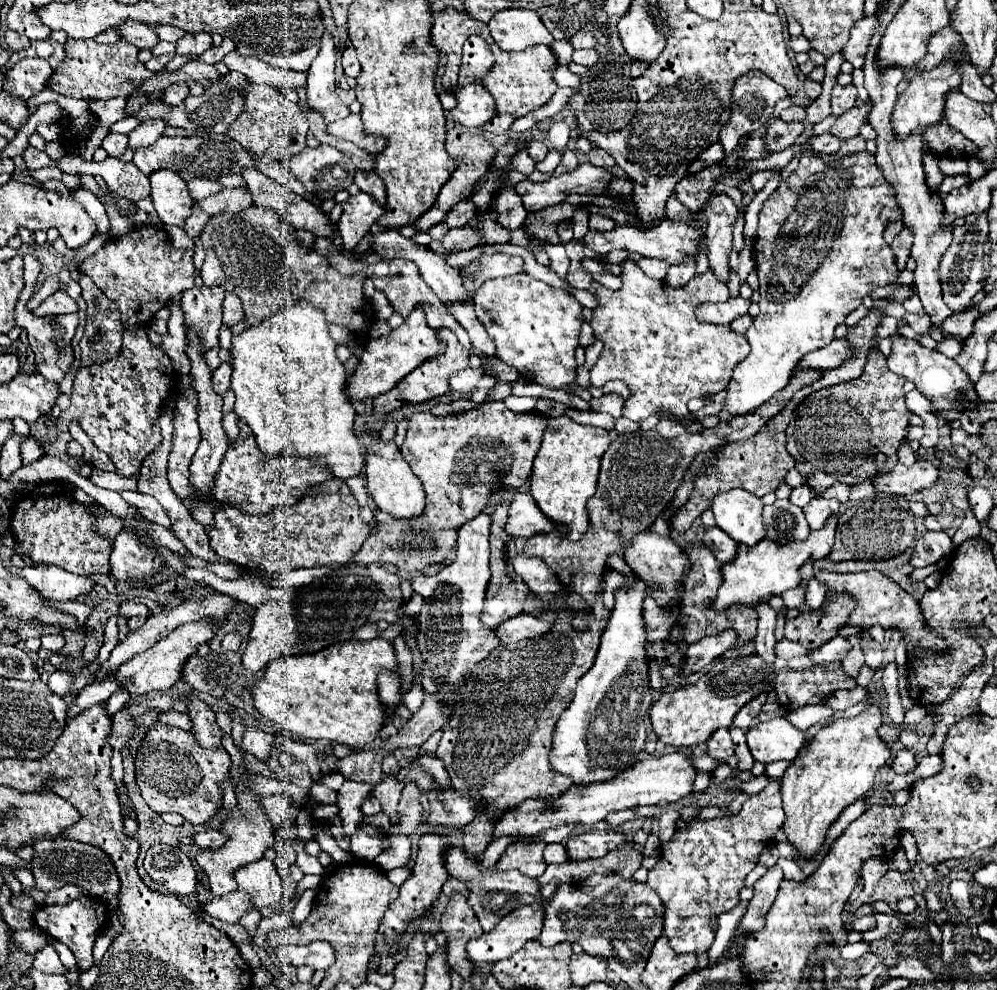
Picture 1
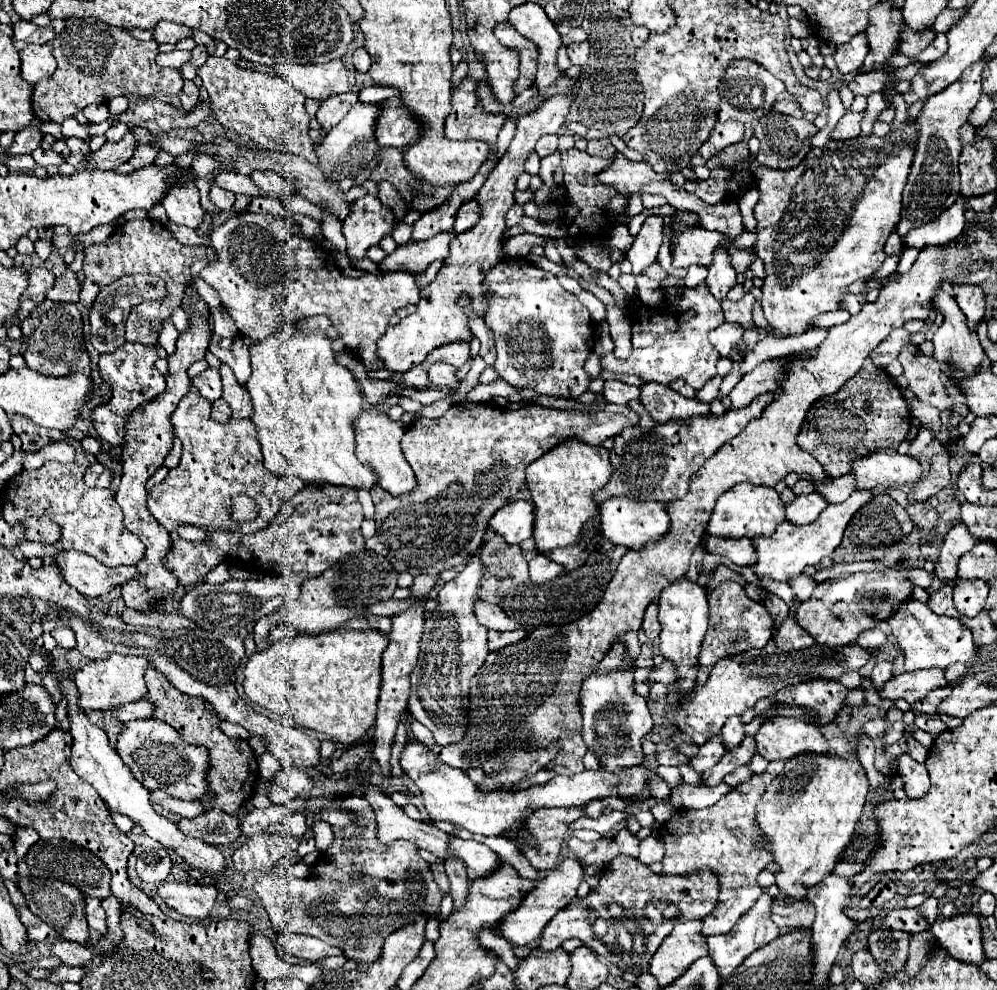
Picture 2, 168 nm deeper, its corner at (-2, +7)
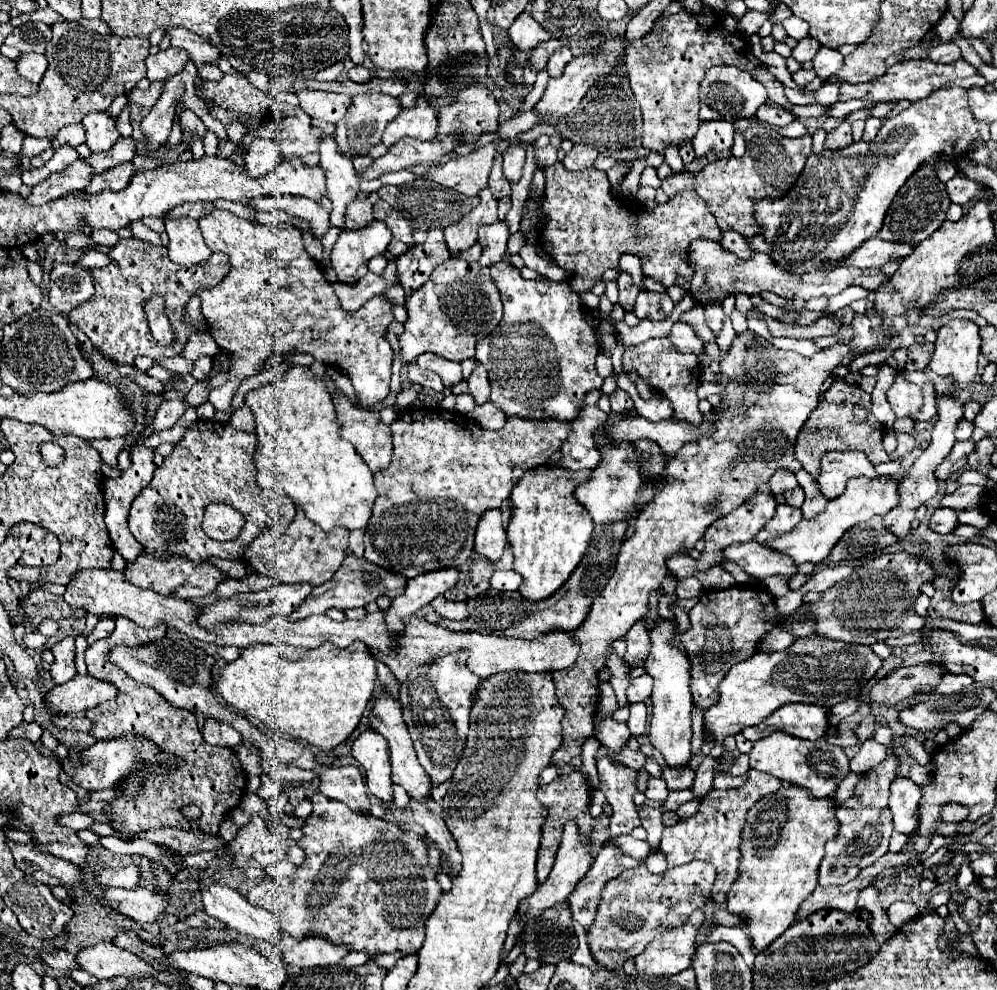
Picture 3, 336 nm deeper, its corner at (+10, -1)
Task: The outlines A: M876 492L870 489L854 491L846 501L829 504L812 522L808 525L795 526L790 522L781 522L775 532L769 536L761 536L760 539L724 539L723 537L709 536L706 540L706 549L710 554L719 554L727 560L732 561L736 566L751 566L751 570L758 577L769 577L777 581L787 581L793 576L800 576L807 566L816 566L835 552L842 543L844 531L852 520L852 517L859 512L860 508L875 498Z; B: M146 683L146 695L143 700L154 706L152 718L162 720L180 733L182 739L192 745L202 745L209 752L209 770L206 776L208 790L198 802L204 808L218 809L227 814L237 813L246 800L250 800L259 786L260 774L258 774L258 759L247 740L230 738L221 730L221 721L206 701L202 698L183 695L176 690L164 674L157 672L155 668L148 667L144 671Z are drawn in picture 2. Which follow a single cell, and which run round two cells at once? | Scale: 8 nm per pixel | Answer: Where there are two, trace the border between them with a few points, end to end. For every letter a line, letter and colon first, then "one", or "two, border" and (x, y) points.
A: two, border (753, 539), (752, 545), (755, 548), (756, 561), (750, 565)
B: one

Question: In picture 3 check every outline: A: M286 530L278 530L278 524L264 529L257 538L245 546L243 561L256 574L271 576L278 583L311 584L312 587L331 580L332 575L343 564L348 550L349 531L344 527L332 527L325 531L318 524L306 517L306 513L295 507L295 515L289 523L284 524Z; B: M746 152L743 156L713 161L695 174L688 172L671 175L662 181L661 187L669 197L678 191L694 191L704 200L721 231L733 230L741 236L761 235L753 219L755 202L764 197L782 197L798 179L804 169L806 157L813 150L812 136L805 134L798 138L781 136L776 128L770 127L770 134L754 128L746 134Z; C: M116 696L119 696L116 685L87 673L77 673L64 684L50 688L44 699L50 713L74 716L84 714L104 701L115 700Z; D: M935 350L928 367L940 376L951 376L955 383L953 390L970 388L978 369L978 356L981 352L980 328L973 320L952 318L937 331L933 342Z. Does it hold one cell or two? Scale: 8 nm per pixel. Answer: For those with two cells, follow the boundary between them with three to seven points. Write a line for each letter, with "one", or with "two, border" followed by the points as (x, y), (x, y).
A: one
B: one
C: one
D: one

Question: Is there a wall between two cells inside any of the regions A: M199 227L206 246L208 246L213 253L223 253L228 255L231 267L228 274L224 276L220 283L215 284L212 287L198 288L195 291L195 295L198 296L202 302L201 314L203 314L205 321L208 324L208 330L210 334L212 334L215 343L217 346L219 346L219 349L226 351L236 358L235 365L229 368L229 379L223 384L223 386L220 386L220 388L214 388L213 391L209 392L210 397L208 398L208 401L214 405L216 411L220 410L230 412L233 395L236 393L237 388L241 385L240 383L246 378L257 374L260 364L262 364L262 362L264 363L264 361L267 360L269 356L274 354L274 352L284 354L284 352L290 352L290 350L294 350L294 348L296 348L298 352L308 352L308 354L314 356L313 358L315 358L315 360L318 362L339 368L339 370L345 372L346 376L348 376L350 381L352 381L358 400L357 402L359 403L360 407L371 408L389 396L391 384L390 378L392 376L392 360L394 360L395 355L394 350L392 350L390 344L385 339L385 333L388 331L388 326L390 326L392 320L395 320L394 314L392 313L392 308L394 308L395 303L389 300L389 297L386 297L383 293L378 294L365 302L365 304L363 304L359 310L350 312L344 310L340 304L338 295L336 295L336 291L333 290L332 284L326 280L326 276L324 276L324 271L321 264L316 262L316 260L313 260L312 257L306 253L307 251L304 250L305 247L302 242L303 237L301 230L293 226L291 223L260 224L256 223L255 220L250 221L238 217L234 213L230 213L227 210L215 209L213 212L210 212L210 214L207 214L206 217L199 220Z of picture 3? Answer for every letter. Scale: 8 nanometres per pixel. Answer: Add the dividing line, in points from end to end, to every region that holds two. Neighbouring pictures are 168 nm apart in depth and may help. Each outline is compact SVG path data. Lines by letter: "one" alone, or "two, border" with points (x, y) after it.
A: one

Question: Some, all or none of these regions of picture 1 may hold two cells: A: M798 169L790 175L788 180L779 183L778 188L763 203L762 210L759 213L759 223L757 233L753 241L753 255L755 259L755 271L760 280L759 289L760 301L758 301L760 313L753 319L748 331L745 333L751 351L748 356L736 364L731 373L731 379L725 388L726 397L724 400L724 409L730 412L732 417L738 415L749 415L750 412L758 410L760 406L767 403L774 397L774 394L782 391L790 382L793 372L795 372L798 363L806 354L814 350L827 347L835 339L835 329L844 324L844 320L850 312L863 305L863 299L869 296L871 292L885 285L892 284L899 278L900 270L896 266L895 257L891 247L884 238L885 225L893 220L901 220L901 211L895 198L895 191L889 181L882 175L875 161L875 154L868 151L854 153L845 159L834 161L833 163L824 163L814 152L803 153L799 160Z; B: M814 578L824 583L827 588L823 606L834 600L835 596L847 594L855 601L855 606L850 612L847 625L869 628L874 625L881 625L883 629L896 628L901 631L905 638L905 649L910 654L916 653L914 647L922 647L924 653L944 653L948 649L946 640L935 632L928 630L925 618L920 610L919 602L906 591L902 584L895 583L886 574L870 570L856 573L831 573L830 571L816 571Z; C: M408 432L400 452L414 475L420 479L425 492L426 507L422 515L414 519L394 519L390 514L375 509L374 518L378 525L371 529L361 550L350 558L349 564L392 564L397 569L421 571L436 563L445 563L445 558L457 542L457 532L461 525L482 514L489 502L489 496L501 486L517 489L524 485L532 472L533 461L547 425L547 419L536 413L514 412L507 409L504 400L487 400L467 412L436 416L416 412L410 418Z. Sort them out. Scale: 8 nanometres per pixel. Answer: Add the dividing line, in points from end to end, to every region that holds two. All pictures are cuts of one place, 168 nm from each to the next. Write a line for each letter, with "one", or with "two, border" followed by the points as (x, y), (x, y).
A: one
B: one
C: one

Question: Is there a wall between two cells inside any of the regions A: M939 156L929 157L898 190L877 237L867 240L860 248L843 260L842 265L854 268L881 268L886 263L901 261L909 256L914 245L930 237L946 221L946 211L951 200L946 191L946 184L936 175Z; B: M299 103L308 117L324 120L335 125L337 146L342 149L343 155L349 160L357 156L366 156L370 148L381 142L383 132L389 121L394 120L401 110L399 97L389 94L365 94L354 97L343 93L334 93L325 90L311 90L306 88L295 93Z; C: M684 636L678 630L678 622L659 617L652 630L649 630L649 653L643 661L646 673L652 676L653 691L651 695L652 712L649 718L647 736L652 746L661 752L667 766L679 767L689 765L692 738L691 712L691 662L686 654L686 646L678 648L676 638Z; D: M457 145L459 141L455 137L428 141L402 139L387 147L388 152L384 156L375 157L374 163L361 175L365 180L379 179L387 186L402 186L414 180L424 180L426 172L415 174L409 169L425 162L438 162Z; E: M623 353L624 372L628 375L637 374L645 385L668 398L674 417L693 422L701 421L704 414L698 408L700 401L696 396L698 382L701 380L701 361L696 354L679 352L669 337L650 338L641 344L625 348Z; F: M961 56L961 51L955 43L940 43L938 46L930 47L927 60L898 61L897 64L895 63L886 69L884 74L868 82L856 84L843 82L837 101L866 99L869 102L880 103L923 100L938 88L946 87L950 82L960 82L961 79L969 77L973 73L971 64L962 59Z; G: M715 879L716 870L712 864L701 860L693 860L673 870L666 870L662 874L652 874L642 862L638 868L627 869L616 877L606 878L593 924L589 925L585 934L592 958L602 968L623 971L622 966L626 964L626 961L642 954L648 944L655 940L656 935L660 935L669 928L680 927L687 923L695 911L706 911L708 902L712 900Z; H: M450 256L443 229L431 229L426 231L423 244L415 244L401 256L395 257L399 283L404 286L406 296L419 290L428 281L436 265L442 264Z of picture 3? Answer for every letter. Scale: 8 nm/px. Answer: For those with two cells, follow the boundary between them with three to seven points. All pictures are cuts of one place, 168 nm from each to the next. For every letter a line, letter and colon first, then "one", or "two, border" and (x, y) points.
A: two, border (877, 237), (907, 242), (913, 245)
B: two, border (352, 97), (345, 112), (335, 125)
C: one
D: two, border (408, 169), (404, 168), (398, 171), (382, 173), (377, 178)
E: one
F: two, border (960, 58), (947, 62), (934, 62), (927, 59)
G: one
H: one

